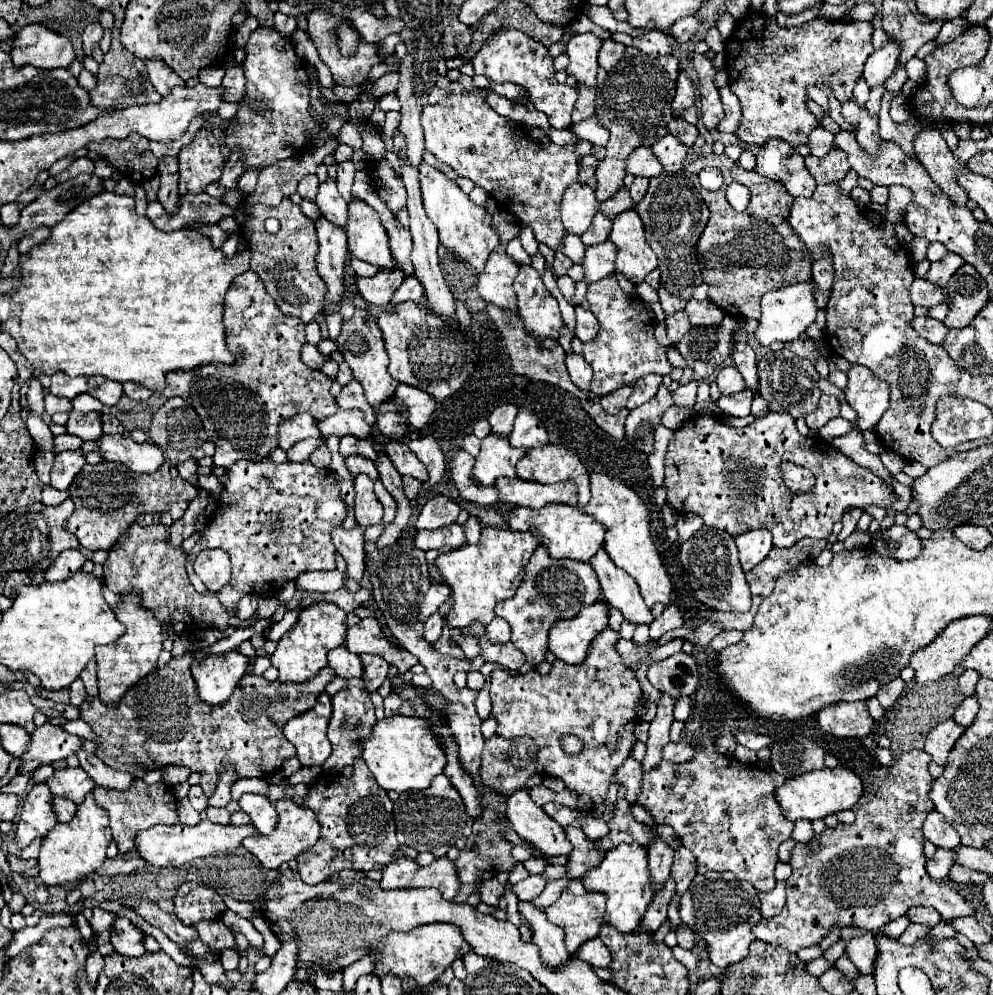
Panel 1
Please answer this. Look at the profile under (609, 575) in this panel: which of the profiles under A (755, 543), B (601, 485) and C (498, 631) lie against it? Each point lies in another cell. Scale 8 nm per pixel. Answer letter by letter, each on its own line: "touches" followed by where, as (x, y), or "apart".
A: apart
B: touches (628, 573)
C: apart

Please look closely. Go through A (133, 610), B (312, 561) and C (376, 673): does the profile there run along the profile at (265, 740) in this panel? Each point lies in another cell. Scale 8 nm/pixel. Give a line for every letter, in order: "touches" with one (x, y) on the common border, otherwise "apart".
A: touches (127, 691)
B: apart
C: apart

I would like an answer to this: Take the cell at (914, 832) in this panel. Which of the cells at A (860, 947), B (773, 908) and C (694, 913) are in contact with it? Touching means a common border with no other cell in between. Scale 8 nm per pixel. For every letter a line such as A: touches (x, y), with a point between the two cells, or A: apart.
A: touches (859, 928)
B: touches (784, 904)
C: touches (752, 929)

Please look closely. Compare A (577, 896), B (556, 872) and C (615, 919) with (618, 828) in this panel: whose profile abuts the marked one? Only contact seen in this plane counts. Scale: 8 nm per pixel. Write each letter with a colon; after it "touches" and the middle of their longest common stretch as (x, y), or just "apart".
A: apart
B: apart
C: touches (627, 842)

